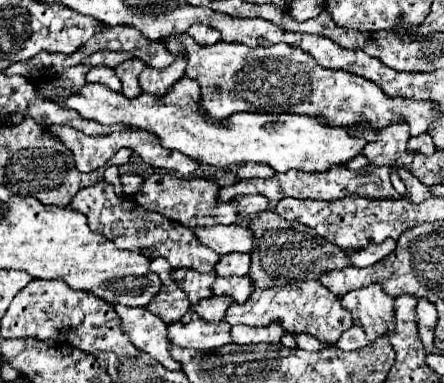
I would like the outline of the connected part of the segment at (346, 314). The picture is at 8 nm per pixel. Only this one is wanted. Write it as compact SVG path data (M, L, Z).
M319 280L285 284L279 288L255 288L253 294L243 304L231 304L227 308L225 322L231 326L247 324L247 326L267 326L279 320L287 332L311 334L325 344L337 344L339 336L353 325L351 313L341 306L340 300Z

